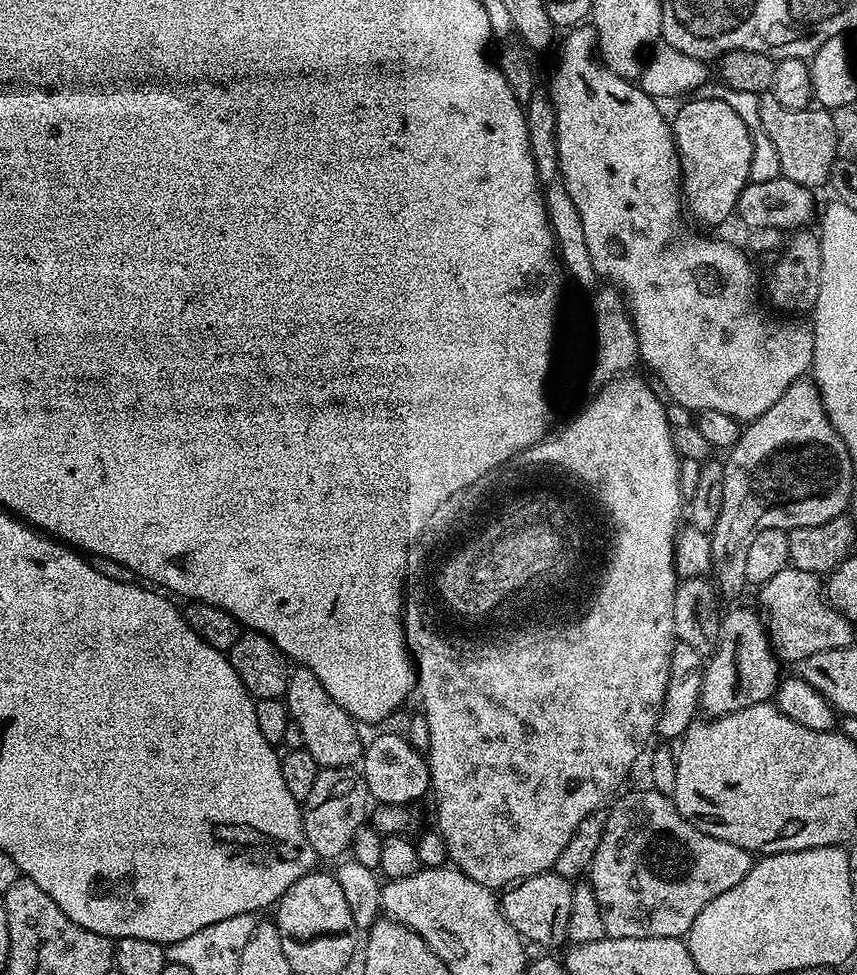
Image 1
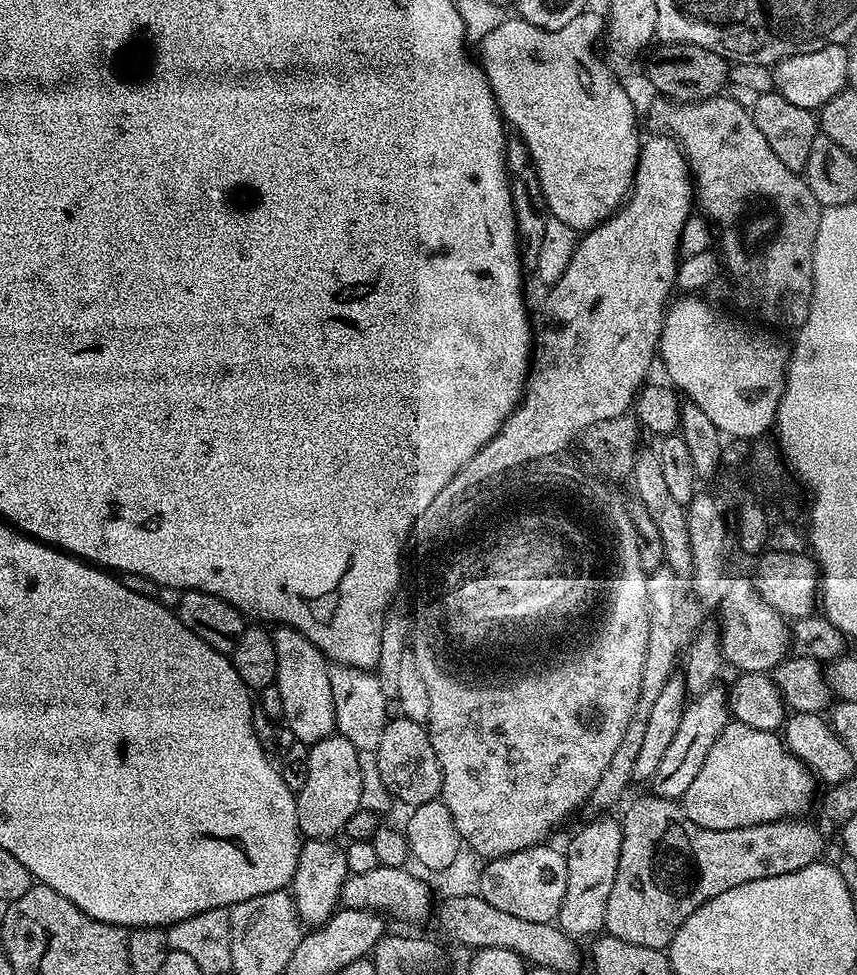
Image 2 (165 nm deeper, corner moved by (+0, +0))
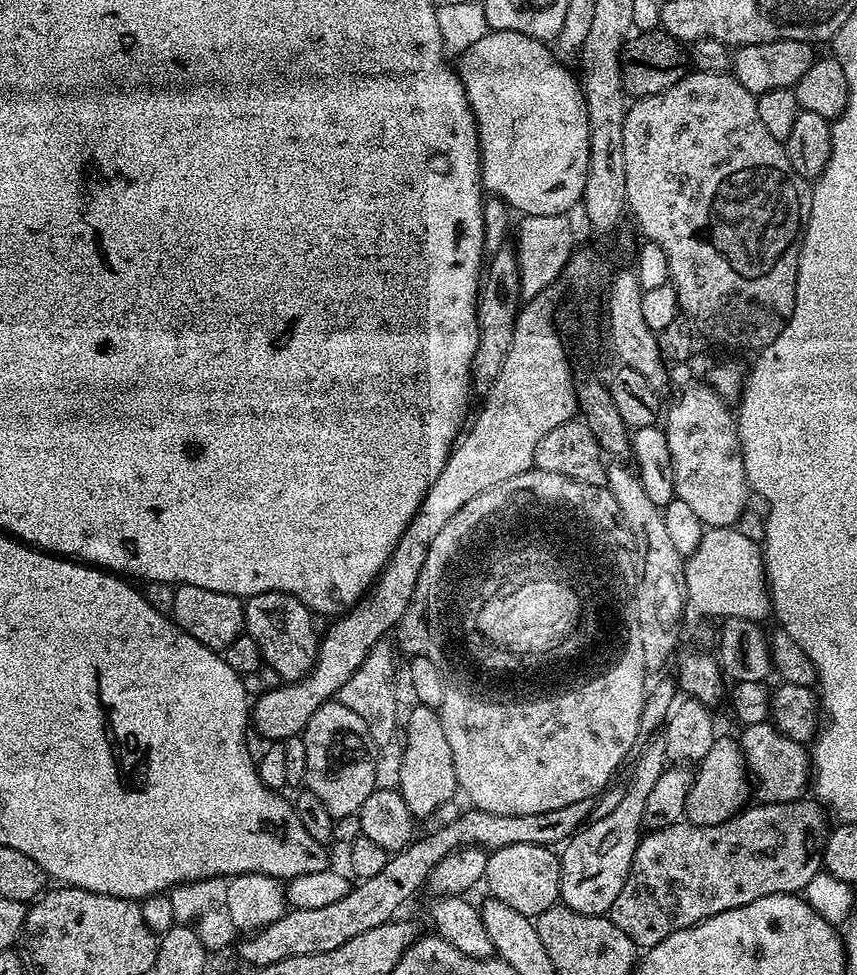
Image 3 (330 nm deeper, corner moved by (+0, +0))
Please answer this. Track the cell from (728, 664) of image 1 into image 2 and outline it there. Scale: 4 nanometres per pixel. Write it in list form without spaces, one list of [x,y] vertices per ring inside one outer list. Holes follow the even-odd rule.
[[[713,686],[706,689],[701,696],[695,697],[682,714],[682,722],[675,731],[675,737],[671,739],[657,772],[652,776],[651,795],[677,802],[683,801],[686,790],[690,790],[698,770],[702,770],[702,762],[706,762],[706,754],[710,754],[710,746],[718,742],[718,734],[722,734],[728,723],[730,723],[728,693],[723,687],[720,689],[720,686]]]

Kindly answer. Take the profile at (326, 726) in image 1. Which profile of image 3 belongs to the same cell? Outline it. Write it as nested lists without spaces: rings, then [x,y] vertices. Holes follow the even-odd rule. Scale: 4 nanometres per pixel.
[[[285,592],[254,594],[244,600],[244,632],[258,642],[260,659],[281,675],[284,682],[301,680],[316,664],[318,628],[314,613],[298,598]]]

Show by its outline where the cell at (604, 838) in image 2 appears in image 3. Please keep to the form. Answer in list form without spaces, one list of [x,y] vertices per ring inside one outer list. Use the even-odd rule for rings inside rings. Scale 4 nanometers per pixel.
[[[653,735],[635,757],[618,805],[605,817],[589,821],[565,843],[560,854],[560,895],[568,908],[591,916],[605,915],[611,911],[632,868],[633,854],[636,853],[643,829],[646,800],[654,790],[654,783],[667,768],[668,761],[664,736]]]

